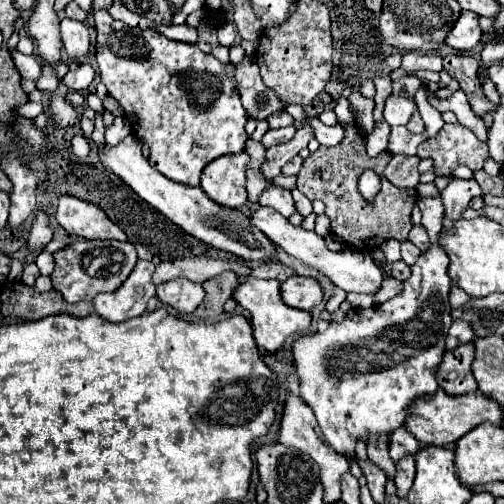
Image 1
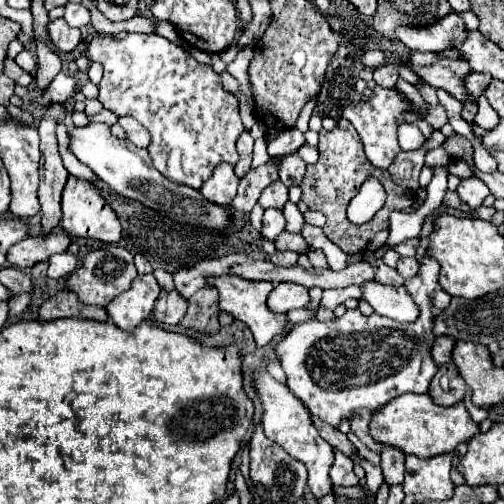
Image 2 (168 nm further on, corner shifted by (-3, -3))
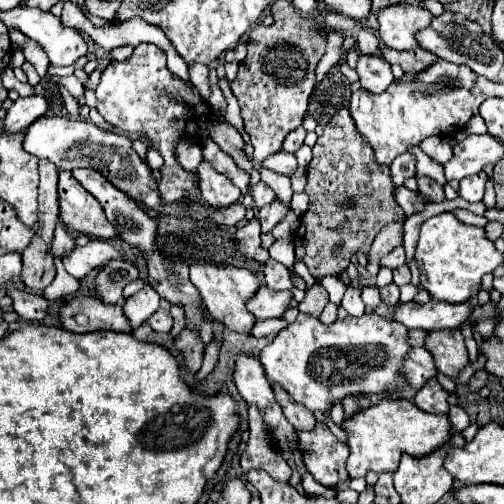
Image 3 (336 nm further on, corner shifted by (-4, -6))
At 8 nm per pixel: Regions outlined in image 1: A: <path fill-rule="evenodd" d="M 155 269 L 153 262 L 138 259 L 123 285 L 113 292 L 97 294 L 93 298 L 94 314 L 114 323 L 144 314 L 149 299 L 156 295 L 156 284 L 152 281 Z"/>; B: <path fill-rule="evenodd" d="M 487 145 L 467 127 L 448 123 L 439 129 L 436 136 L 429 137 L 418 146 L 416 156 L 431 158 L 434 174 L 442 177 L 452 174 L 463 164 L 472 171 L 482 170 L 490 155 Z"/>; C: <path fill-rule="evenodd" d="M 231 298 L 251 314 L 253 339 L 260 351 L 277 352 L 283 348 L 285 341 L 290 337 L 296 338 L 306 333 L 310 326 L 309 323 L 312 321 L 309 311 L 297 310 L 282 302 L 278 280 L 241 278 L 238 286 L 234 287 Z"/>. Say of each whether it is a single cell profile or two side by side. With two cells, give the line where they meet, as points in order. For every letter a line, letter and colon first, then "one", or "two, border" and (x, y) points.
A: one
B: one
C: one

